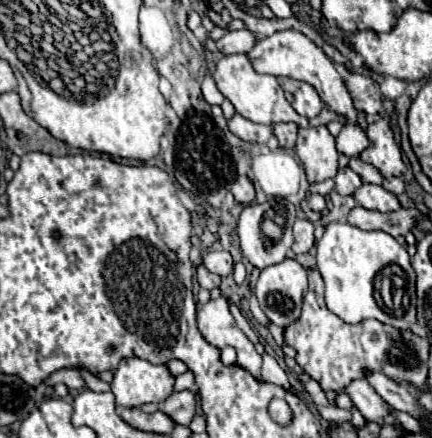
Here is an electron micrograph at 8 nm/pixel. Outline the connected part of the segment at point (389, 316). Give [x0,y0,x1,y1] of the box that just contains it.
[317,223,416,331]

